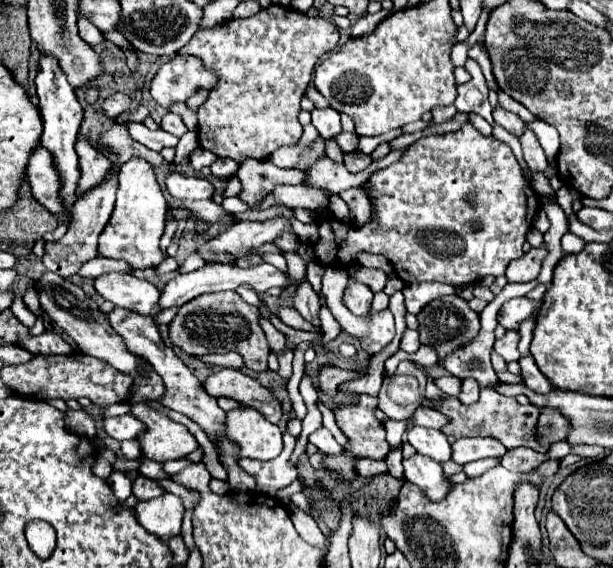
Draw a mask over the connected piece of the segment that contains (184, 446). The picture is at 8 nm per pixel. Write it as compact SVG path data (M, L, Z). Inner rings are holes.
M149 401L133 403L129 413L133 413L133 417L145 425L145 433L137 437L143 457L165 463L171 459L181 459L183 455L199 449L197 439L187 431L185 425L175 423L167 415L153 409Z

